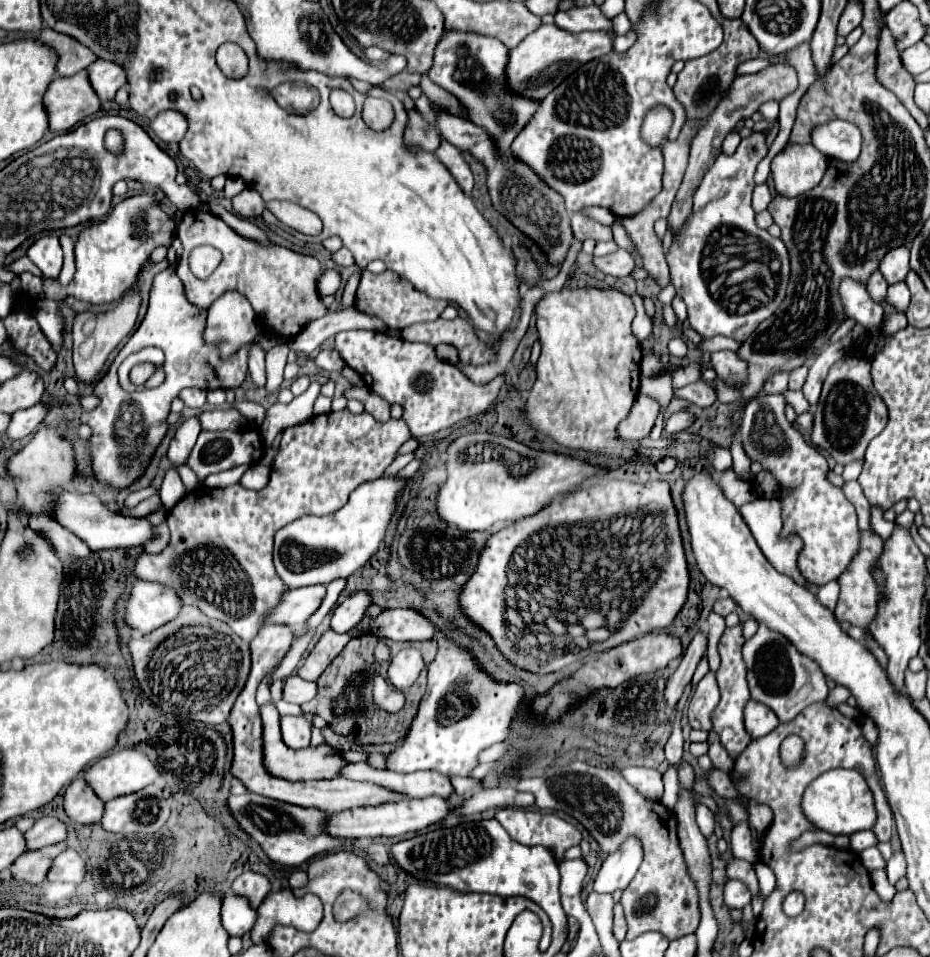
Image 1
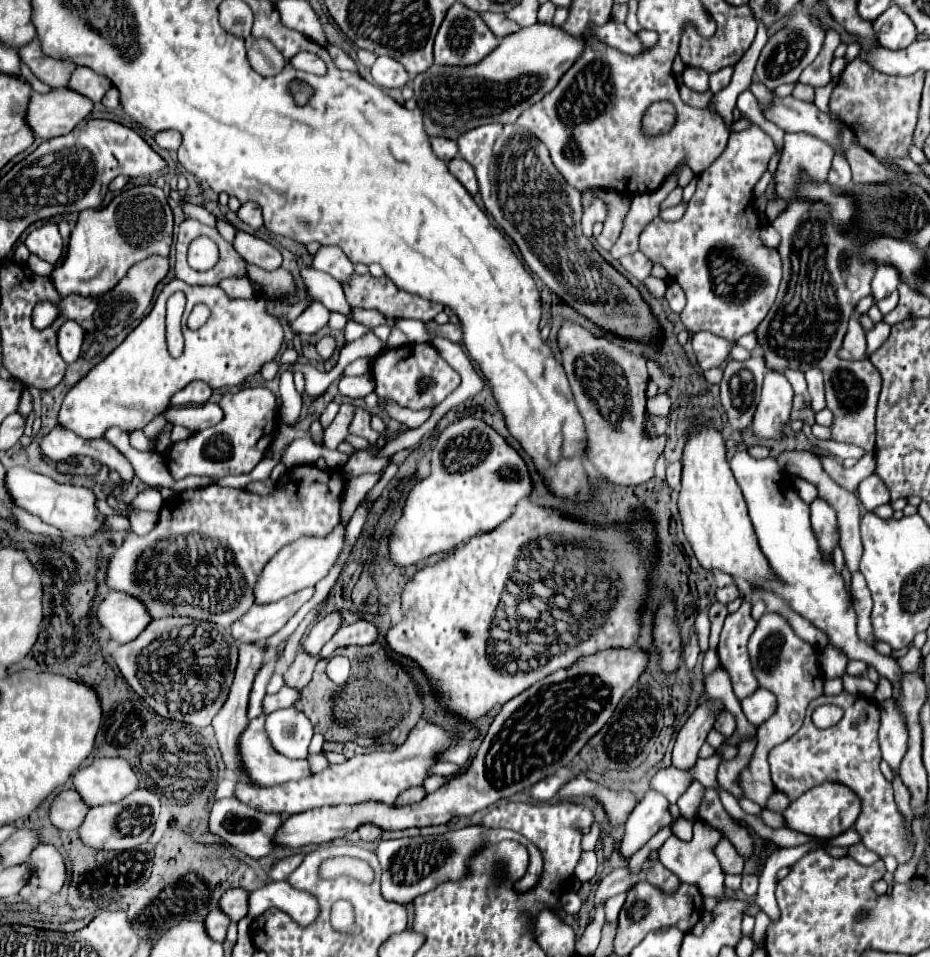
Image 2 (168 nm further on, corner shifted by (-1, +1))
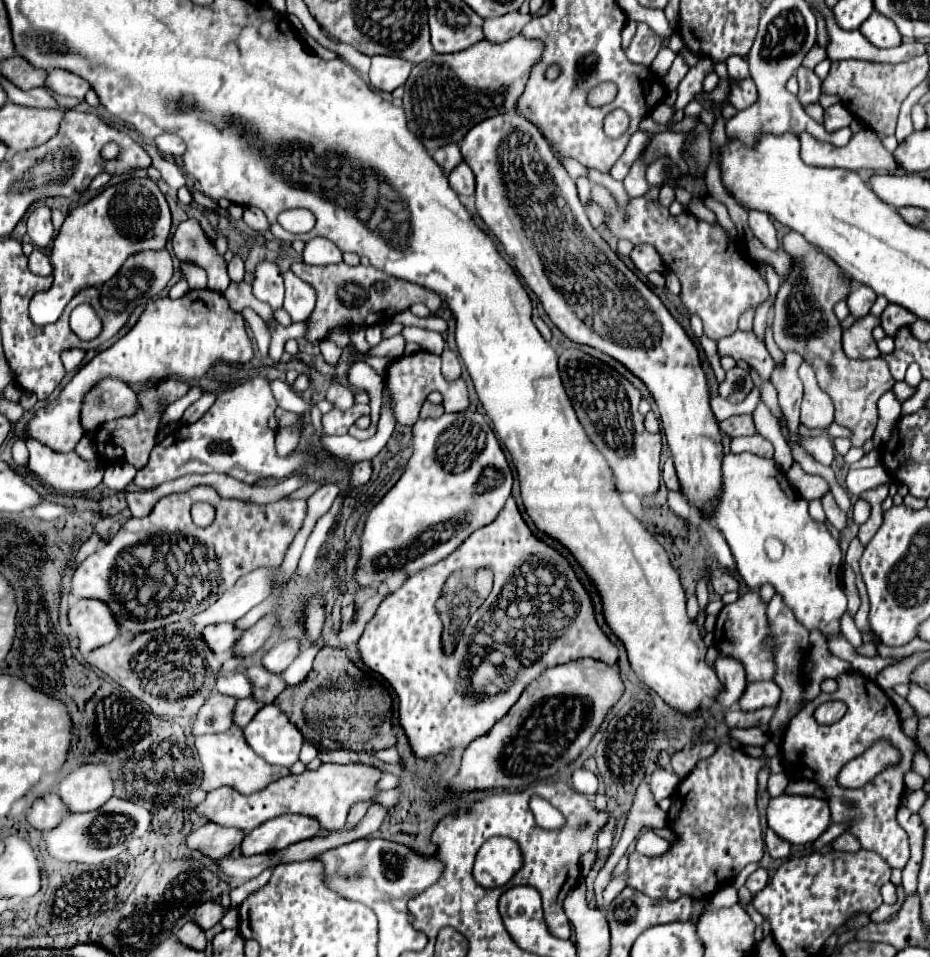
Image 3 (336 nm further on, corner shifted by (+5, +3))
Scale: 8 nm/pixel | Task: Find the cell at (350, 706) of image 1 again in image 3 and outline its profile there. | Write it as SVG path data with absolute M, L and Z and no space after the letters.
M324 646L314 660L312 672L306 676L304 682L286 688L274 704L288 716L288 720L300 730L306 742L314 744L320 752L328 750L354 750L354 752L368 752L374 754L382 748L390 748L396 744L396 738L392 734L392 700L388 690L376 682L370 674L362 674L344 654L344 650Z

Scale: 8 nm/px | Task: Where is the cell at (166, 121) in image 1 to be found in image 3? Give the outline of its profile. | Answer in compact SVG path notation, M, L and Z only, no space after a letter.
M162 134L156 140L156 146L162 154L170 154L170 156L182 156L186 152L186 144L182 138L174 136L174 134Z

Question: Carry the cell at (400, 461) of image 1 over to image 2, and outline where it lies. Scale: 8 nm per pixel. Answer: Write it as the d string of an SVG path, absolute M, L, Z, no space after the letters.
M380 472L376 474L362 474L356 476L352 480L348 480L346 490L344 490L344 500L342 500L342 520L350 520L358 502L366 496L366 492L370 492L380 480Z

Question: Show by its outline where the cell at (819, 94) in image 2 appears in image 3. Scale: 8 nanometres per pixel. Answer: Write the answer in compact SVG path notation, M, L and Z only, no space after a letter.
M834 104L826 110L826 122L824 126L828 130L838 130L838 128L844 128L844 126L850 126L852 122L852 114L842 106L842 104Z

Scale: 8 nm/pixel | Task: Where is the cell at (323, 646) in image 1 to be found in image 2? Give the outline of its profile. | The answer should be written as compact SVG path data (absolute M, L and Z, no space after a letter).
M298 650L298 656L296 656L294 664L284 674L284 682L288 686L294 686L294 688L304 688L310 682L314 666L318 664L318 660L320 660L318 654L308 654L308 652Z

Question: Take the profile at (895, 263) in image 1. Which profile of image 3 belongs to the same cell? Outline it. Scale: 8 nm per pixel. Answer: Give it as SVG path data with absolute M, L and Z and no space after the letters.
M856 286L856 288L848 294L846 302L848 302L850 314L854 316L854 320L860 320L860 318L864 318L864 316L870 312L870 308L872 308L872 304L874 304L874 298L876 298L874 290L870 290L870 288L866 288L866 286Z

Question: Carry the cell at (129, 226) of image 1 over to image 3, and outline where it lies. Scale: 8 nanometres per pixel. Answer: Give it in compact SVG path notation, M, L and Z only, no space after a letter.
M130 176L108 186L90 202L76 206L66 216L52 246L50 258L54 266L54 284L50 290L34 294L30 302L30 318L38 322L38 326L56 322L74 294L86 286L102 286L108 282L130 254L140 250L162 250L170 234L170 224L172 216L166 196L150 178Z

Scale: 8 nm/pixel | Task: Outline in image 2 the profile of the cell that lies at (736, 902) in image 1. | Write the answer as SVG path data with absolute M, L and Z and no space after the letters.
M754 874L742 876L742 886L740 886L740 890L742 890L746 896L754 896L756 890L758 890L758 876L754 876Z

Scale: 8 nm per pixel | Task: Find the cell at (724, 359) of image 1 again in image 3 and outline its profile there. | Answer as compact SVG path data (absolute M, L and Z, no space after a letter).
M736 366L726 372L726 380L720 384L718 392L722 398L726 398L730 402L742 402L752 388L754 388L754 382L752 382L750 374L744 368Z

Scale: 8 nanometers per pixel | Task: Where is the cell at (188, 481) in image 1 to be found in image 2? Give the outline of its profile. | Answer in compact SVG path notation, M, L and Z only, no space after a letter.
M136 430L129 436L130 445L137 450L144 452L154 452L150 446L150 440L142 430Z

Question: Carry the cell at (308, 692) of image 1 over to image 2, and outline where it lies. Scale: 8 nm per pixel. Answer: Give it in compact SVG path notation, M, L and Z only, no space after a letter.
M284 684L284 686L280 688L280 692L276 692L276 694L264 698L264 712L270 714L270 712L274 712L274 710L278 710L278 708L290 708L290 706L294 706L294 704L300 700L300 696L302 696L300 690L290 688L290 686Z

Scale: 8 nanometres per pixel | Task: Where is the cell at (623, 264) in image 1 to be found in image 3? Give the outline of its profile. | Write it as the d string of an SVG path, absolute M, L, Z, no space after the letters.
M638 244L638 246L634 246L630 258L632 258L632 262L636 264L636 268L644 276L650 274L650 272L654 272L654 270L656 272L664 272L666 270L662 258L658 256L658 250L654 250L654 246L650 246L650 244Z

